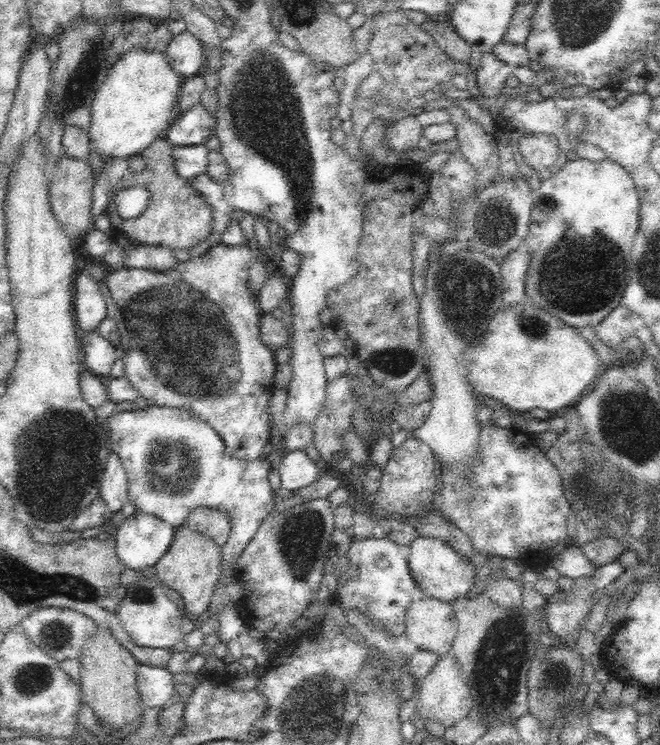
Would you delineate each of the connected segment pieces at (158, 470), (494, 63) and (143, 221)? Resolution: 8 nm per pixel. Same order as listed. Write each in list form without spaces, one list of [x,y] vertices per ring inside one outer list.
[[[148,405],[148,408],[144,408],[144,410],[134,410],[134,412],[132,412],[132,410],[130,410],[130,412],[118,411],[116,414],[114,414],[114,416],[110,416],[110,418],[108,418],[108,424],[110,424],[110,426],[107,426],[109,435],[109,449],[111,452],[117,454],[119,459],[122,461],[123,467],[125,468],[126,474],[128,475],[128,499],[129,502],[135,506],[137,511],[156,516],[160,520],[170,524],[170,526],[174,527],[175,529],[185,523],[188,513],[196,507],[218,509],[218,511],[226,513],[226,515],[230,517],[231,529],[229,532],[229,539],[227,540],[226,544],[221,547],[220,566],[222,575],[220,576],[220,581],[218,584],[216,584],[216,588],[214,588],[214,594],[225,593],[224,586],[226,583],[228,583],[228,581],[234,579],[233,570],[240,553],[243,551],[243,548],[246,548],[246,545],[250,542],[250,540],[254,538],[254,535],[256,534],[258,527],[262,524],[262,521],[275,508],[275,490],[270,487],[270,483],[268,482],[268,472],[270,472],[272,467],[268,457],[262,456],[261,458],[254,460],[244,460],[240,459],[240,457],[236,457],[236,455],[228,453],[228,449],[226,449],[226,443],[222,441],[222,437],[218,436],[218,433],[213,428],[210,428],[206,422],[200,420],[200,418],[197,416],[192,416],[187,410],[182,410],[181,408]]]
[[[484,54],[476,68],[477,86],[483,96],[497,98],[500,93],[508,92],[505,84],[508,76],[513,76],[513,68],[492,54]]]
[[[158,137],[140,156],[146,162],[146,168],[134,174],[127,165],[128,158],[107,158],[103,164],[103,174],[108,182],[117,189],[133,186],[143,186],[150,193],[149,204],[146,211],[131,220],[120,218],[115,207],[114,194],[109,198],[106,215],[110,219],[111,232],[119,232],[130,239],[131,245],[167,247],[176,249],[189,249],[206,244],[214,225],[213,209],[204,199],[190,180],[180,177],[174,167],[172,157],[172,144],[166,137]]]

